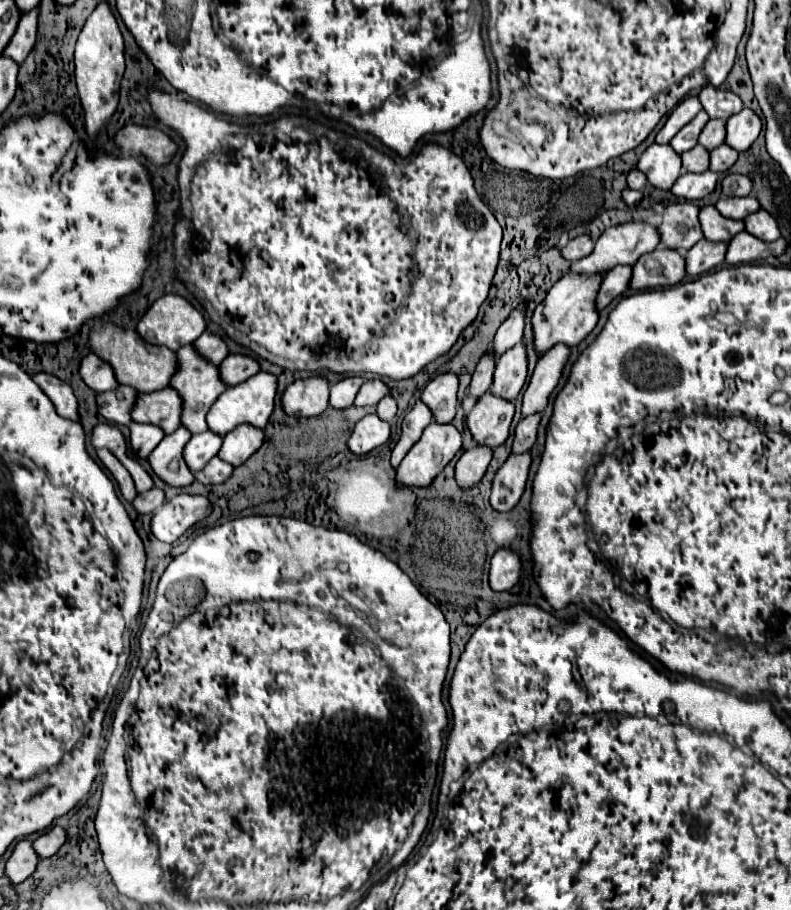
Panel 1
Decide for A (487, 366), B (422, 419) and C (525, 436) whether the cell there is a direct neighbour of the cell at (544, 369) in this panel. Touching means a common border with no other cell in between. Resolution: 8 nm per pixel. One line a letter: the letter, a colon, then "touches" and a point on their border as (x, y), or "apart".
A: apart
B: apart
C: touches (532, 414)

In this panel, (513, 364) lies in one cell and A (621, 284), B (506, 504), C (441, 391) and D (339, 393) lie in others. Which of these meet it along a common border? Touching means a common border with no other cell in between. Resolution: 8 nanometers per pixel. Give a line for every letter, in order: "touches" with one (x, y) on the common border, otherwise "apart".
A: apart
B: apart
C: apart
D: apart

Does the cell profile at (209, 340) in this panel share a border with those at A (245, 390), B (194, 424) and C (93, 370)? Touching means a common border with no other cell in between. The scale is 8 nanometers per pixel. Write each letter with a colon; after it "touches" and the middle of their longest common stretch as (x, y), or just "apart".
A: apart
B: touches (204, 356)
C: apart

